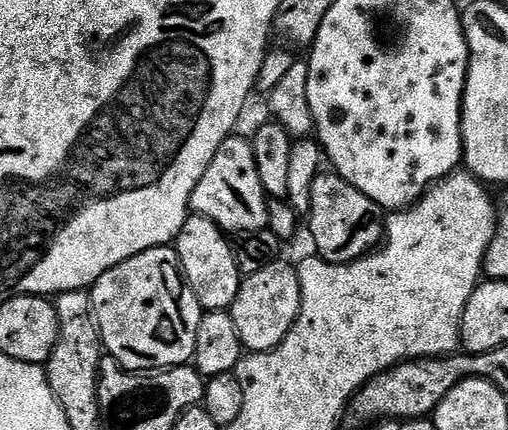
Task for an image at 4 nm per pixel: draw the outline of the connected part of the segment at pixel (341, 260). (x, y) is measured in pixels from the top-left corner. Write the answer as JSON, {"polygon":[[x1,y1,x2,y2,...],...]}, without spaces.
{"polygon":[[319,173,312,184,312,204,308,221,310,234,314,237,317,257,325,262,344,264,365,258,367,254,379,249,386,237,386,219,381,206,377,206,364,192,352,188,339,174]]}

